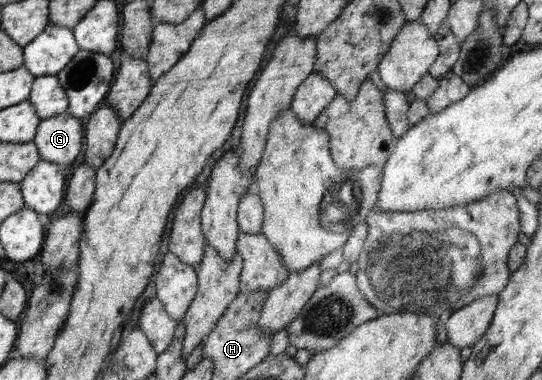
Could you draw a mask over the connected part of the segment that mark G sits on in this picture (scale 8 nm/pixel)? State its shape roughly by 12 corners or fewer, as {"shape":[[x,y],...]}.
{"shape":[[41,119],[32,141],[42,160],[65,167],[80,154],[79,119]]}

